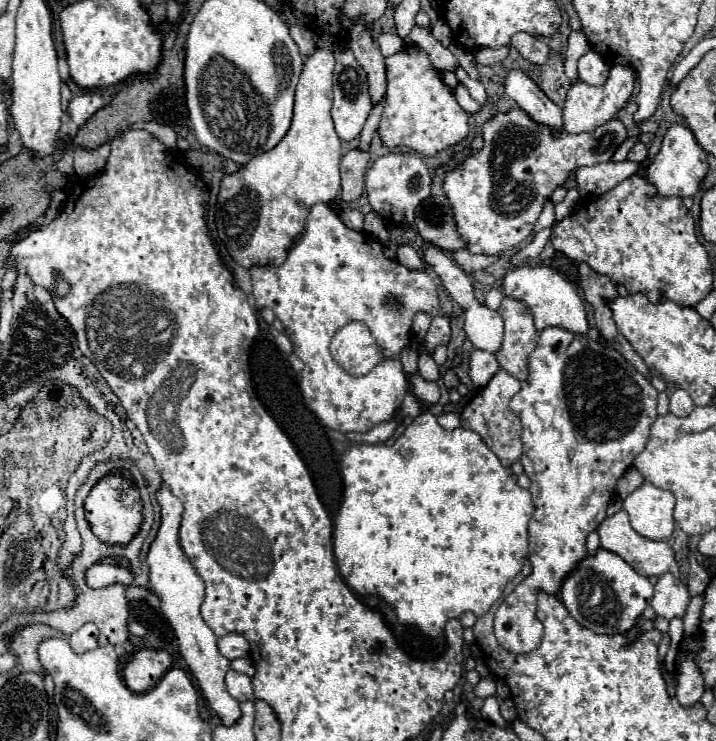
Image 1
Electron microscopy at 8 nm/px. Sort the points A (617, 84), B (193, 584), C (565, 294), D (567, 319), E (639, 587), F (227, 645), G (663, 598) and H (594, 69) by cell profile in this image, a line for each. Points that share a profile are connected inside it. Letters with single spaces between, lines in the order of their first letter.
A
B
C D
E
F
G
H

